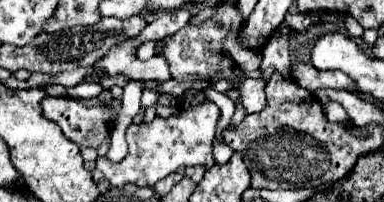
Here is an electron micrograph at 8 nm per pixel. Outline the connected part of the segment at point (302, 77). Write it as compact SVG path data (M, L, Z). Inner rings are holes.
M295 63L293 65L295 81L307 91L317 91L317 89L337 89L337 91L351 91L351 93L361 93L353 79L341 71L319 71L313 65L305 63Z

